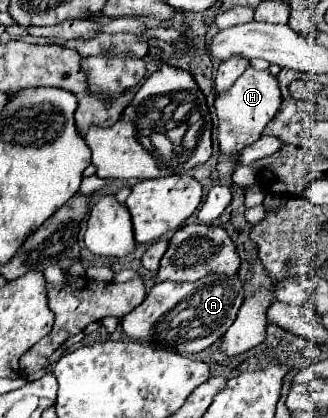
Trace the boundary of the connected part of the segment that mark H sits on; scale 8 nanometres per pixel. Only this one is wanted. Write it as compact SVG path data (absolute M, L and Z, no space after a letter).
M246 69L236 83L220 93L214 101L216 113L218 113L218 145L224 155L238 157L244 147L256 143L262 137L264 127L268 121L278 113L282 103L280 87L278 81L270 75L270 71L256 71L256 69Z

